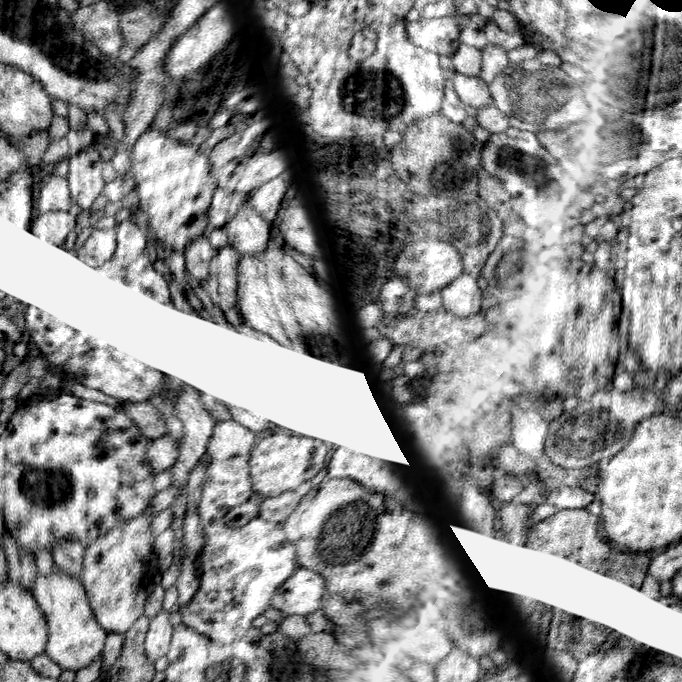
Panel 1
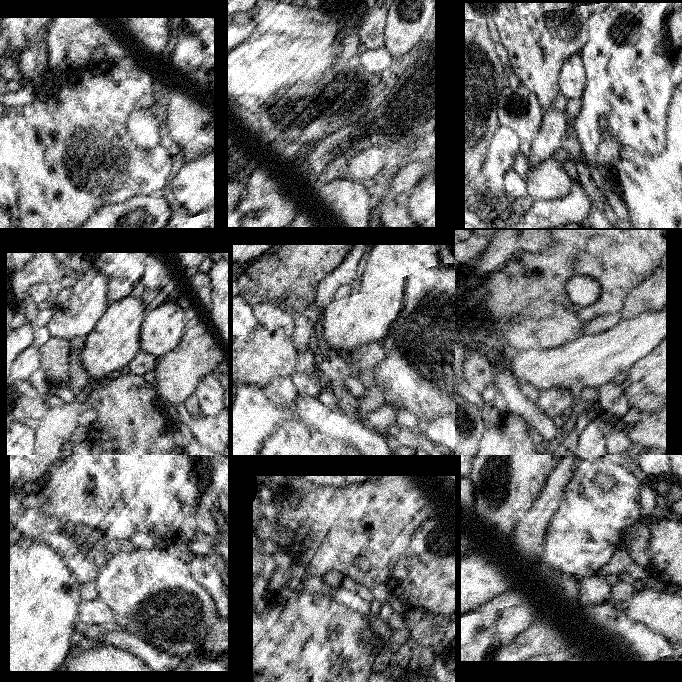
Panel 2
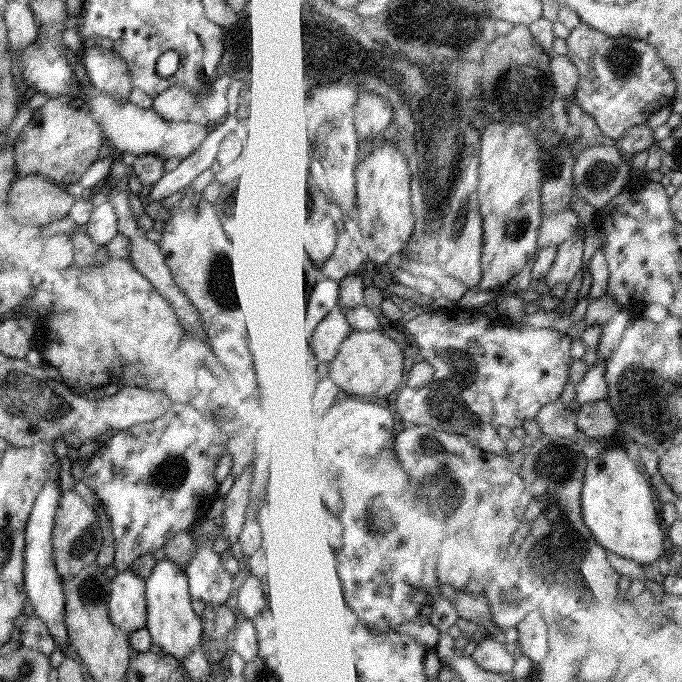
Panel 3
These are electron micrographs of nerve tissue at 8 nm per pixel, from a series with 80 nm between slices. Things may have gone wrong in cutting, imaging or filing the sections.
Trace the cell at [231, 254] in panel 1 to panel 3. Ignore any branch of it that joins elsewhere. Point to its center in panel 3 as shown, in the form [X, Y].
[333, 329]

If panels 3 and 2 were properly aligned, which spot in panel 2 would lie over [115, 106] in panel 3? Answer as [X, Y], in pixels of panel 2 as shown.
[629, 337]

